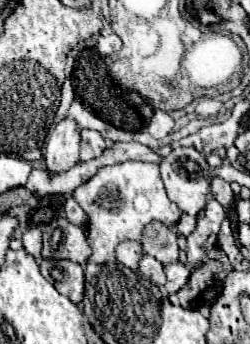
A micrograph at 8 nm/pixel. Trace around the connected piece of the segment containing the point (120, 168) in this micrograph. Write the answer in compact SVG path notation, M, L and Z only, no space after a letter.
M123 161L115 165L99 167L99 171L73 191L73 197L87 213L87 241L91 243L91 257L97 265L115 261L115 247L121 241L141 241L143 227L151 221L165 225L179 221L179 207L169 201L163 181L159 177L159 165L143 161Z

